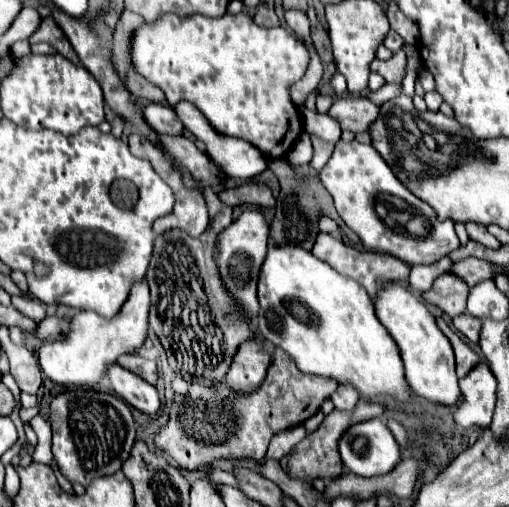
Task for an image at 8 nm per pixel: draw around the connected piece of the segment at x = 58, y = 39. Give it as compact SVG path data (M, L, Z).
M52 16L44 18L42 24L40 24L40 28L30 36L30 44L36 44L36 42L46 42L46 44L50 44L58 54L66 56L70 62L80 64L80 60L78 60L76 52L72 50L72 46L70 46L70 42L68 42L66 34L62 32L62 28L56 24L56 20L54 20Z

